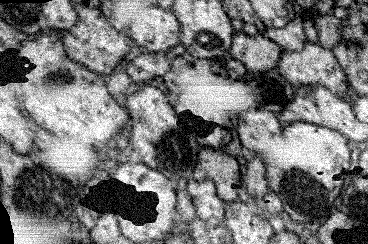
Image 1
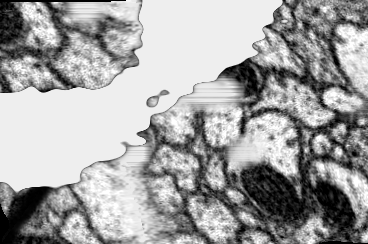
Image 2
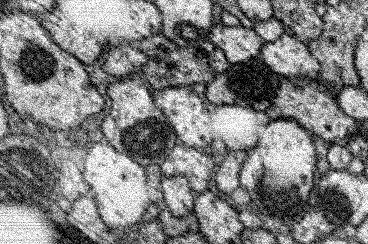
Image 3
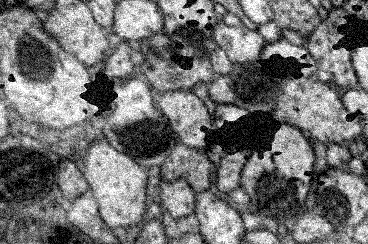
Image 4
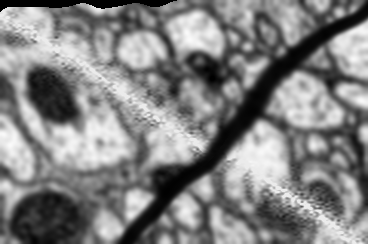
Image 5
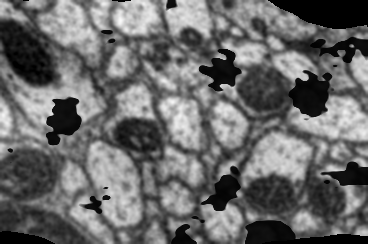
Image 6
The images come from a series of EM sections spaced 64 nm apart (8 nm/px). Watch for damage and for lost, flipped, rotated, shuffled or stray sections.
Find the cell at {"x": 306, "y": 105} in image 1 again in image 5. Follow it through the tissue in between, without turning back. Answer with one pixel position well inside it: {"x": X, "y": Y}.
{"x": 297, "y": 97}

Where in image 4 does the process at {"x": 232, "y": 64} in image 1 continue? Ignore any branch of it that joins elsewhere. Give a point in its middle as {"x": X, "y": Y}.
{"x": 223, "y": 66}

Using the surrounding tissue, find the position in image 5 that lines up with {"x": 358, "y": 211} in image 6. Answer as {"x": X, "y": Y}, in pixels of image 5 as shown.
{"x": 359, "y": 216}

